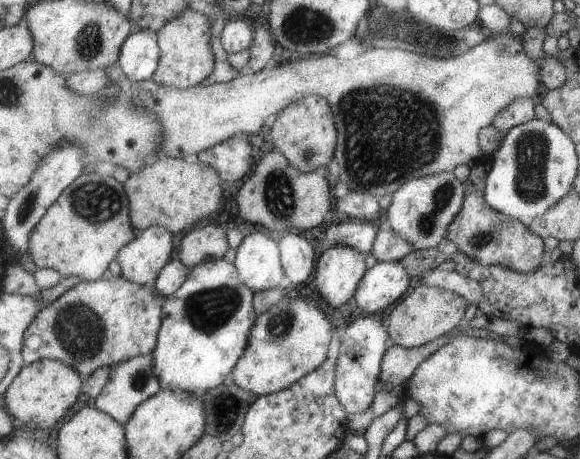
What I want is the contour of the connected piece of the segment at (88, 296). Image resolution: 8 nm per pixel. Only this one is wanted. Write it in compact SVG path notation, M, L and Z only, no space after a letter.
M124 275L84 281L42 309L26 329L22 347L24 365L39 360L61 360L84 378L102 367L152 354L165 319L166 297L153 285L141 285Z

